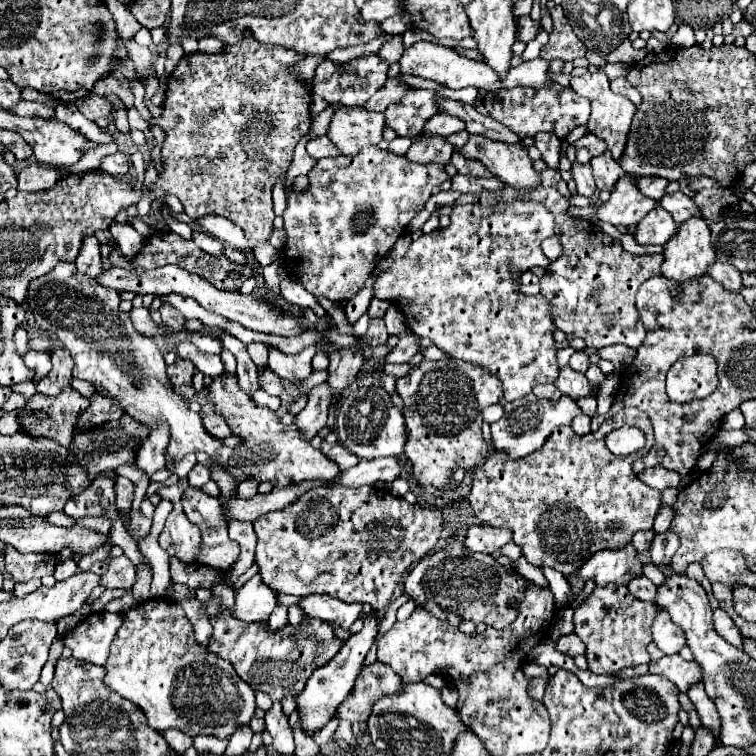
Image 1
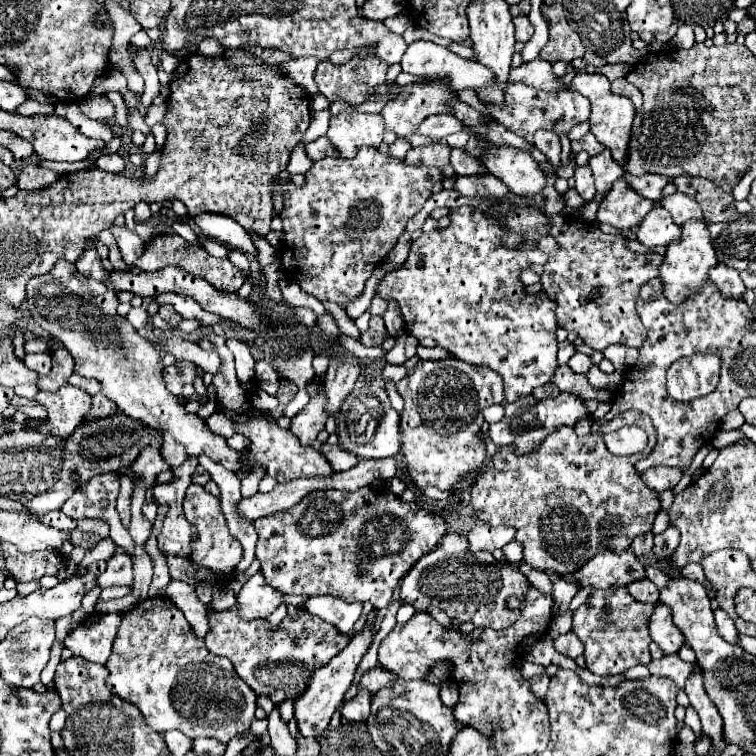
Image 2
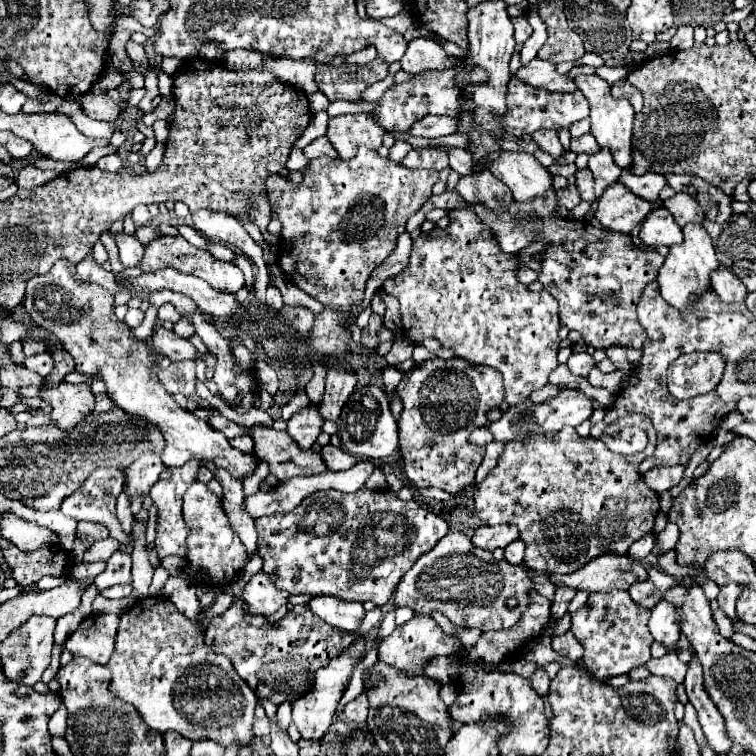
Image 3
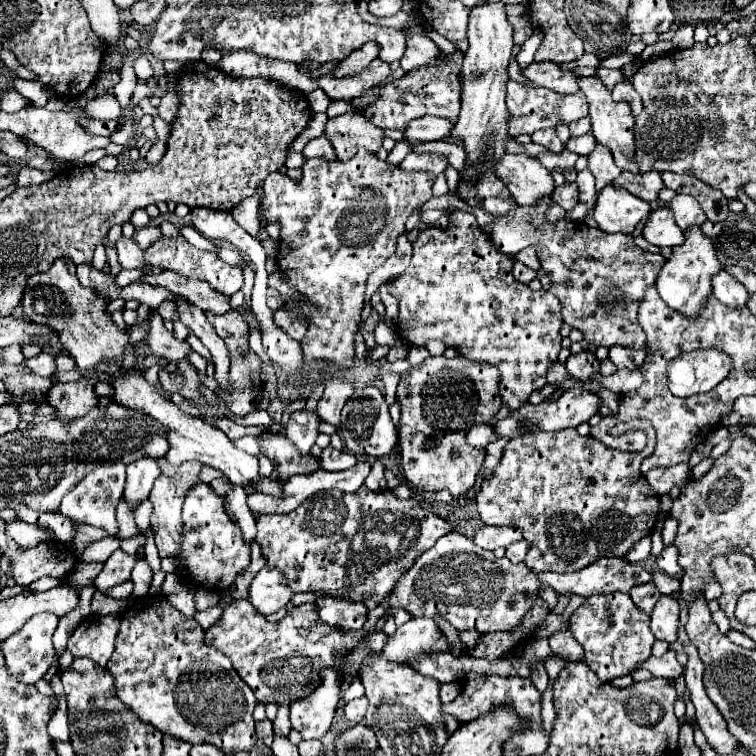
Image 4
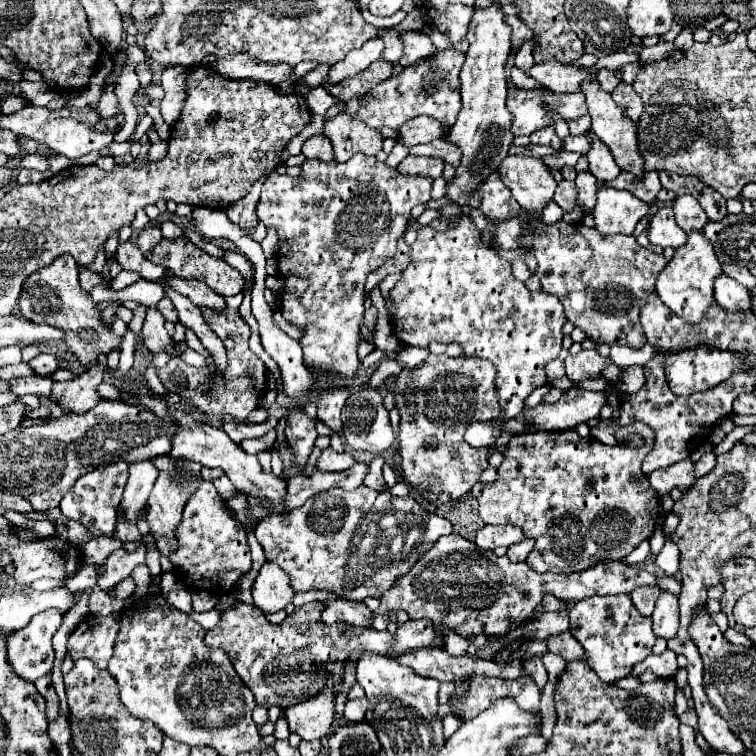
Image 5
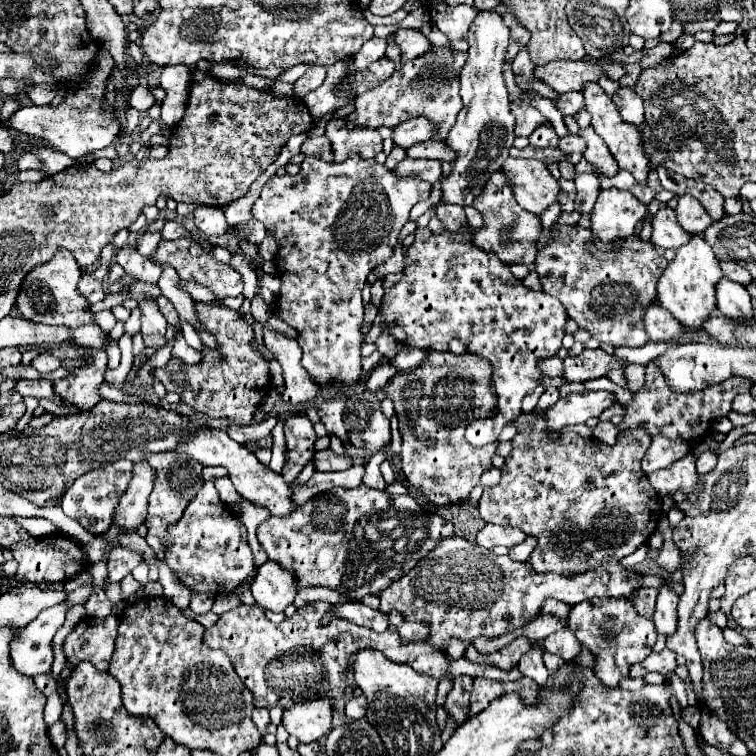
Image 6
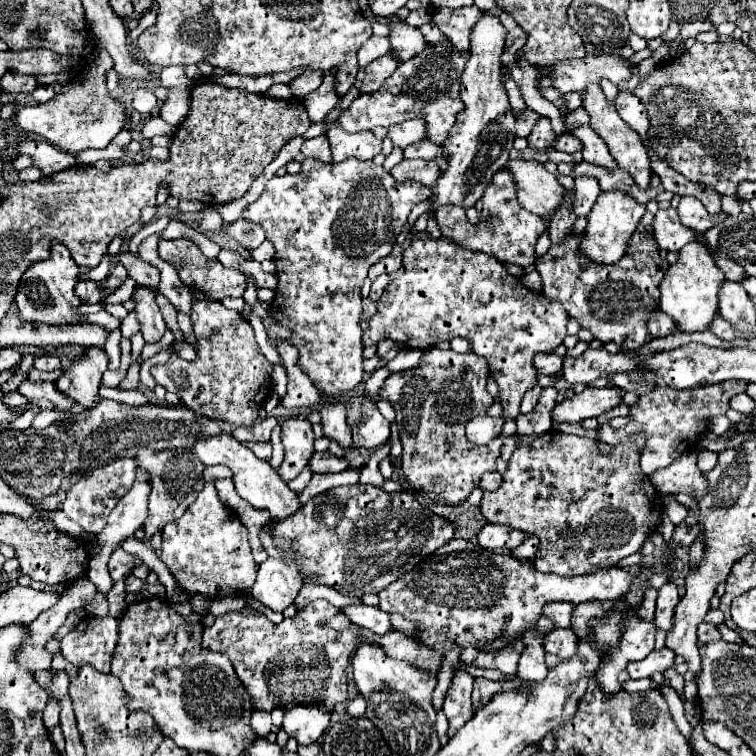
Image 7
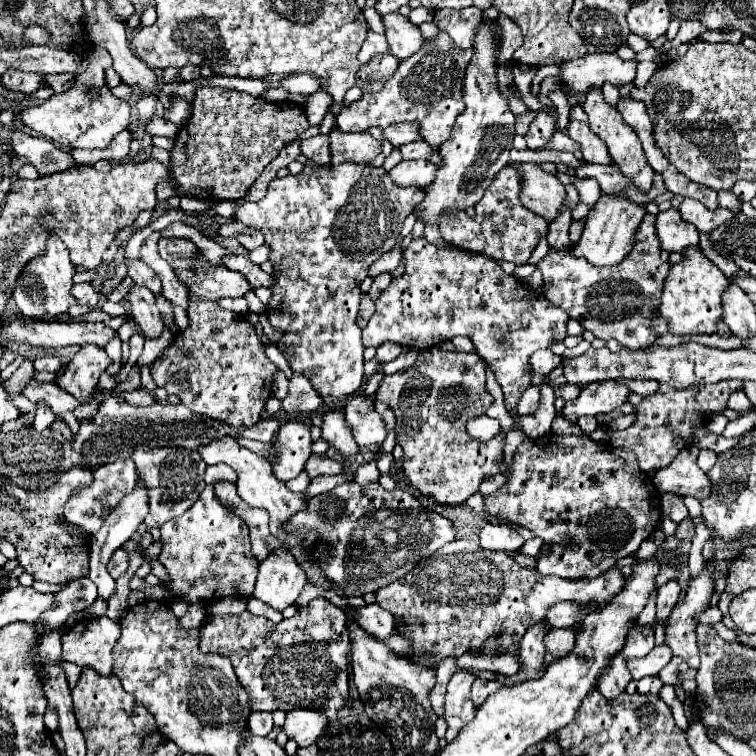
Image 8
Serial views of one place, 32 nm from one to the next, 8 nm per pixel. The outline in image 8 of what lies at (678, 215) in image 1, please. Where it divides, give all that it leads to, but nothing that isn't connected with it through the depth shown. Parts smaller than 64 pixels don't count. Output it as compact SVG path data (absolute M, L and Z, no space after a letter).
M684 198L682 204L678 206L678 212L680 212L682 220L696 226L698 232L710 232L712 228L724 224L728 218L734 216L732 212L728 212L724 208L710 212L702 202L698 202L694 198Z

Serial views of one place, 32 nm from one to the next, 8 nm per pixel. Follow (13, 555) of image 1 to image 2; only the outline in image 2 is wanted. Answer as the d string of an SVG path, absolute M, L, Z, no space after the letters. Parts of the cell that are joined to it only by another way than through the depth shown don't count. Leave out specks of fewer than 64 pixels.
M2 544L2 556L6 562L8 574L16 582L40 580L44 574L56 576L58 566L64 562L60 552L34 552L22 554L12 544Z

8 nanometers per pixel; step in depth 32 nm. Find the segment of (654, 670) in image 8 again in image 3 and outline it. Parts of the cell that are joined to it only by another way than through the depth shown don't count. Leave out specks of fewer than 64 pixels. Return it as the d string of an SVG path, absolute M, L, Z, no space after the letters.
M668 652L662 658L650 658L646 668L650 670L650 674L672 678L676 684L682 684L686 678L686 672L688 672L688 664L680 662L676 652L672 652L672 654Z

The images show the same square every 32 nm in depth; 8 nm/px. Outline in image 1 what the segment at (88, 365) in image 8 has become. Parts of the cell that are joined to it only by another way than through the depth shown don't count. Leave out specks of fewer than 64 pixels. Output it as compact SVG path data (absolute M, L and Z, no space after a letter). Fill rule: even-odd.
M74 388L68 392L60 392L60 396L40 396L34 394L26 406L18 412L20 430L34 438L48 438L58 442L60 446L68 446L72 442L72 424L76 416L88 408L88 398L84 398ZM30 412L46 412L48 418L36 418Z

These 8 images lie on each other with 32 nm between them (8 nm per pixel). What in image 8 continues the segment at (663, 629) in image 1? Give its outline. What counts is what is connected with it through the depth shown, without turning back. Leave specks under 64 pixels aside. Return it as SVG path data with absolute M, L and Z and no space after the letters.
M670 580L658 588L658 602L656 602L656 608L658 608L656 610L656 622L658 624L668 626L668 618L670 618L672 608L678 602L678 596L680 596L680 586L674 580Z

